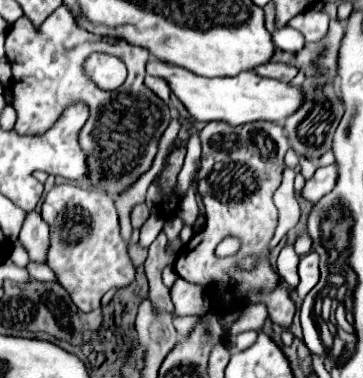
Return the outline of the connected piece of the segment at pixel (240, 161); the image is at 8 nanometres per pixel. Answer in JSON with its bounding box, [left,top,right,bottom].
[174,122,288,306]

